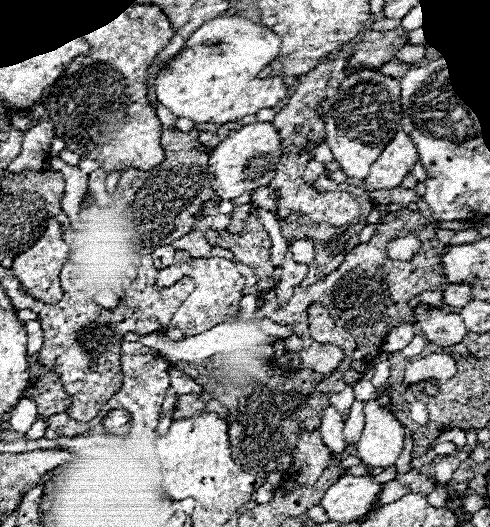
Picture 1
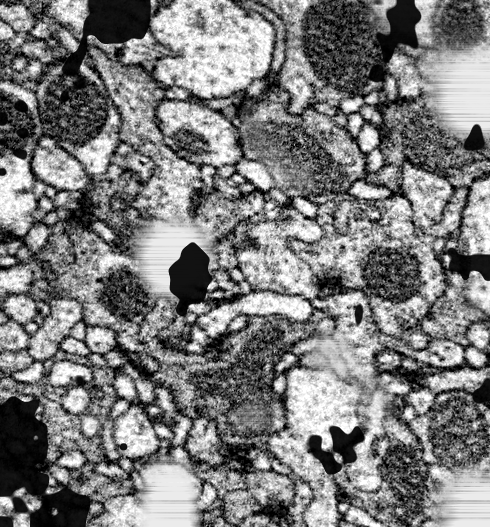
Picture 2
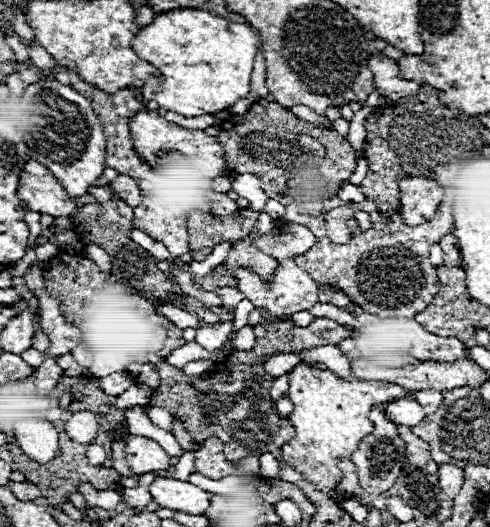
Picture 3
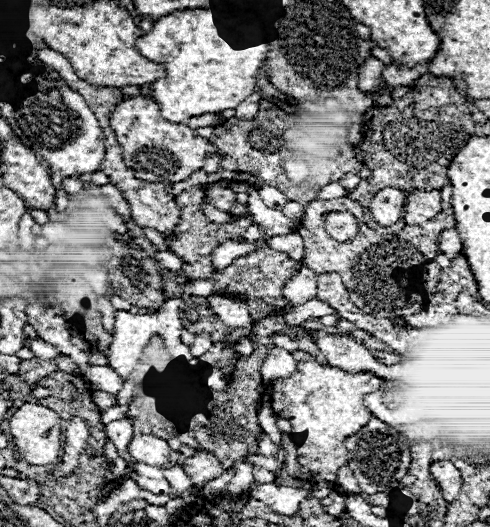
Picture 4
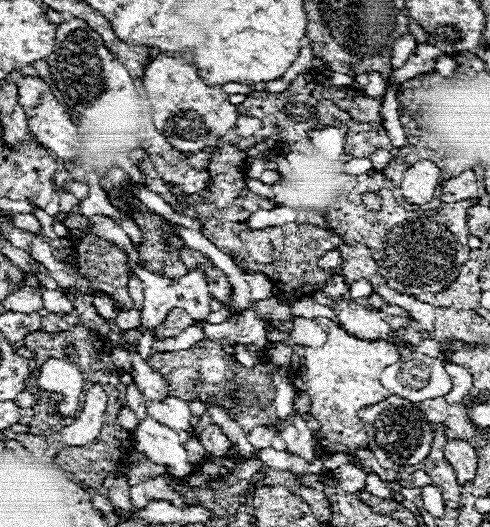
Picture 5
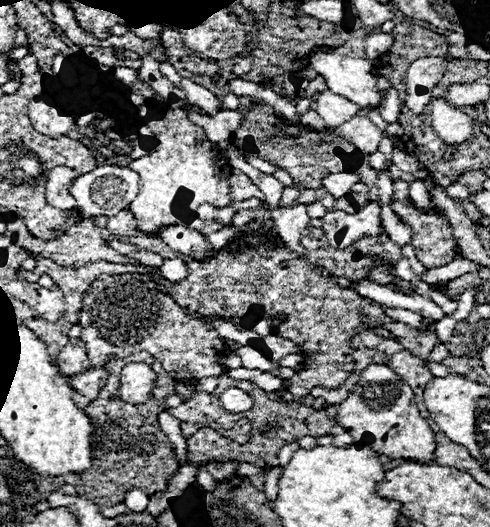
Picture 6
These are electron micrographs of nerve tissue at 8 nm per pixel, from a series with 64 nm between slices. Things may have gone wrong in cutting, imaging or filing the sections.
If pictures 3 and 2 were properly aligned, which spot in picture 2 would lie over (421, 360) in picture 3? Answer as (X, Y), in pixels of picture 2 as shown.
(417, 359)

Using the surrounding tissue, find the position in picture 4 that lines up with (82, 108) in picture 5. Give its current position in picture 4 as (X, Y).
(47, 148)

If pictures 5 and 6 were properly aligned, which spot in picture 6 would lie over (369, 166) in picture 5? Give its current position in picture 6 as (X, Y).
(190, 387)

